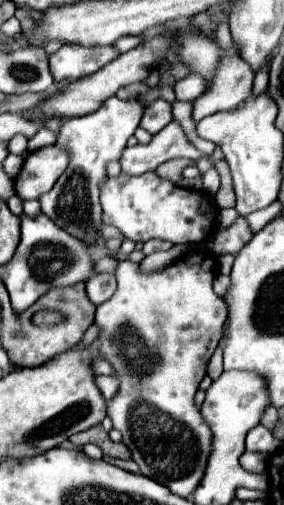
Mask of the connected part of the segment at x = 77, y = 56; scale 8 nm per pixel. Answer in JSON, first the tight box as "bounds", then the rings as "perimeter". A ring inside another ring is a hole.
{"bounds":[49,43,119,81],"perimeter":[[[65,43],[57,53],[49,55],[49,67],[55,81],[75,81],[99,71],[103,65],[119,57],[119,49],[115,45],[69,45]]]}

